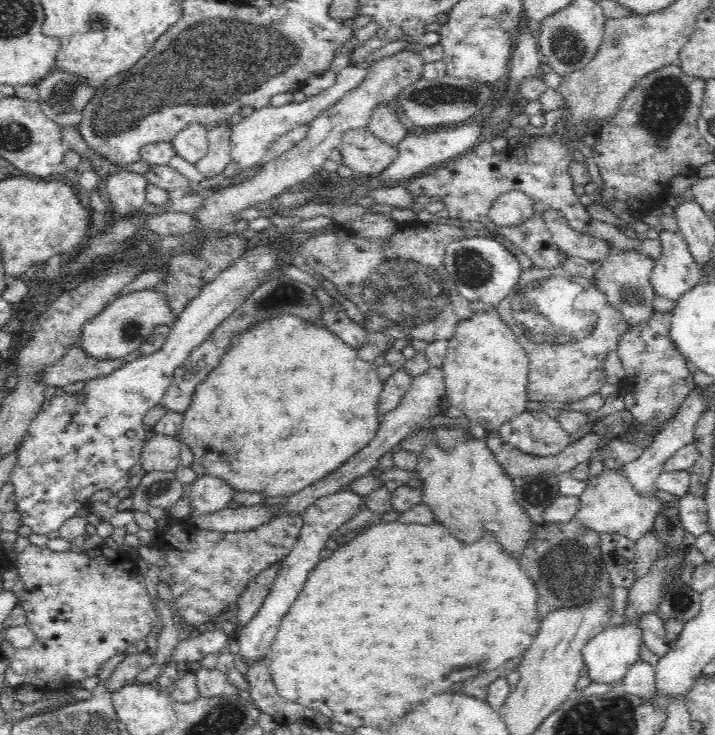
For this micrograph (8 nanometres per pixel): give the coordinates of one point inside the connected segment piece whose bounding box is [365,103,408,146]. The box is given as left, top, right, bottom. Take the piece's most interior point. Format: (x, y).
(384, 124)

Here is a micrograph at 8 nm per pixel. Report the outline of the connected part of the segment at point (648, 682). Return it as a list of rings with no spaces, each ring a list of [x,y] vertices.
[[[638,658],[628,667],[623,676],[625,692],[636,694],[640,697],[655,697],[655,668],[644,658]]]

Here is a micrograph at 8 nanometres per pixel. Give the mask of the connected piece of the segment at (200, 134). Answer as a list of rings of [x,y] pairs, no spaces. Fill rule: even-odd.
[[[190,124],[184,128],[179,136],[173,139],[172,147],[176,155],[184,158],[186,162],[195,164],[201,158],[204,158],[208,150],[208,130],[199,124]]]

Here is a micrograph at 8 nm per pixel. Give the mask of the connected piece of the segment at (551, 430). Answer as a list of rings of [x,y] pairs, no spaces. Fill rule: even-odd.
[[[543,409],[522,412],[498,428],[502,442],[536,456],[555,455],[570,442],[570,433]]]

